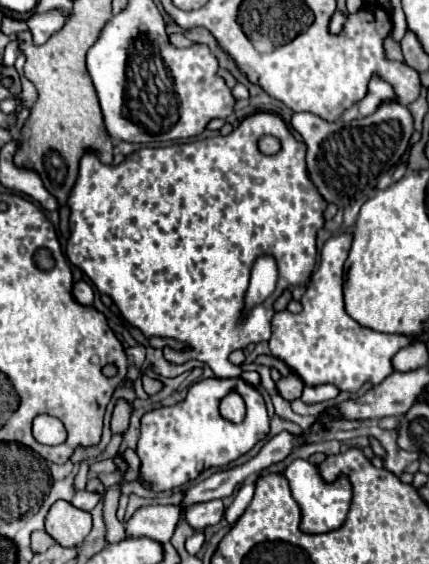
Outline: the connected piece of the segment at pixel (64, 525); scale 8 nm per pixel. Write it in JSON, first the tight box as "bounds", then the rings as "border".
{"bounds":[46,501,92,547],"border":[[[56,501],[46,517],[46,533],[62,547],[78,547],[92,529],[92,515],[72,507],[68,501]]]}

